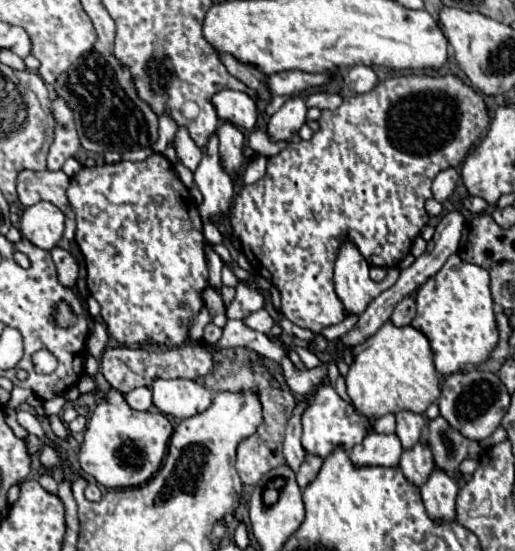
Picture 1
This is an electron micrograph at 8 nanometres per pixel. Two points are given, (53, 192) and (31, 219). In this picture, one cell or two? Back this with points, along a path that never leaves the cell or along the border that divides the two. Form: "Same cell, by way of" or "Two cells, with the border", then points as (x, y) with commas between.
Two cells, with the border (23, 208), (31, 207), (31, 205), (36, 205), (38, 202), (49, 202), (53, 203), (53, 205), (56, 205), (66, 215), (63, 240)

